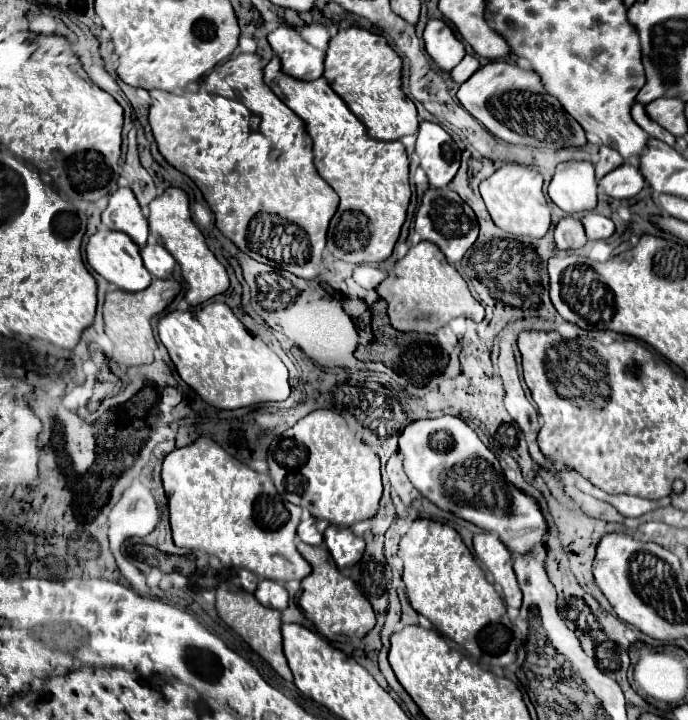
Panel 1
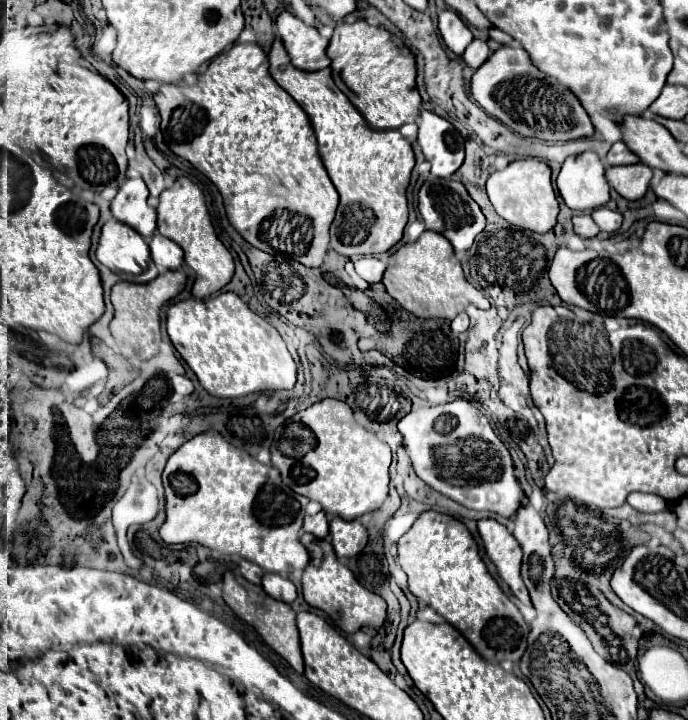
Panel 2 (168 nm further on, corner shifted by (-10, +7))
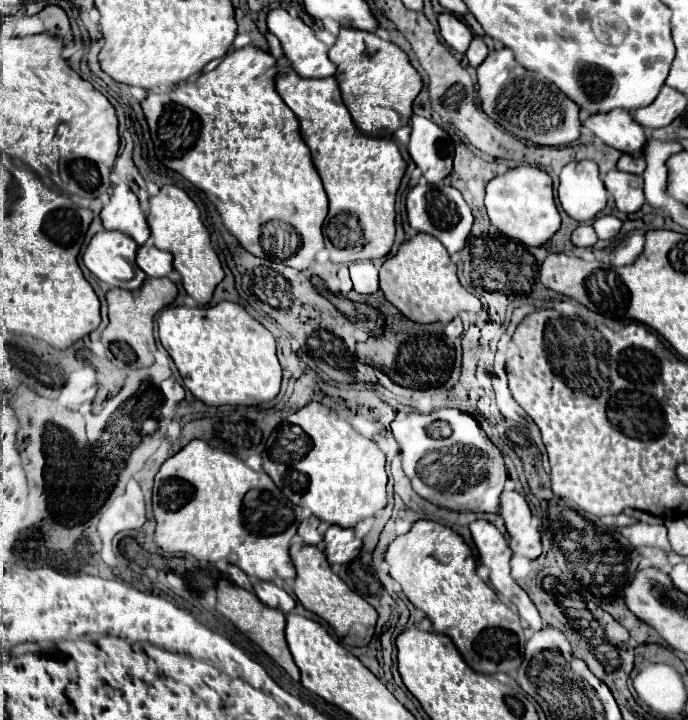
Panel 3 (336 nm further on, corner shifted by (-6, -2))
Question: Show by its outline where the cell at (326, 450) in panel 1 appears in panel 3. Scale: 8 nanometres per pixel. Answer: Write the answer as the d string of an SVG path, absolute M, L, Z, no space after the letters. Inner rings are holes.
M309 402L305 408L285 418L273 430L263 452L263 468L285 498L289 498L295 506L309 508L319 520L325 520L329 524L353 528L357 522L375 516L375 512L387 504L385 454L373 440L363 438L351 428L349 422L339 418L335 410L319 402Z

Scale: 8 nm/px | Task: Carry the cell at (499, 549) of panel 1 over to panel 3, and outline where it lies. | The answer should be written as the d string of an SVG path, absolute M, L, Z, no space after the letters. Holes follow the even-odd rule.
M475 520L469 524L469 530L473 534L473 542L479 550L479 560L483 566L491 570L491 584L493 588L509 598L513 604L519 606L521 614L529 620L535 620L535 626L541 626L541 616L537 610L533 610L533 604L529 602L527 594L513 582L509 574L509 562L511 562L511 548L505 542L503 534L487 520Z

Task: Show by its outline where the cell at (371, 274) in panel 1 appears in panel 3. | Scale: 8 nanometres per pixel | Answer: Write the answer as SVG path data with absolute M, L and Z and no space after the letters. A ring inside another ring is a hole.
M357 262L349 266L349 274L351 274L351 282L353 282L353 290L361 292L361 294L371 294L379 290L377 284L377 268L371 262Z

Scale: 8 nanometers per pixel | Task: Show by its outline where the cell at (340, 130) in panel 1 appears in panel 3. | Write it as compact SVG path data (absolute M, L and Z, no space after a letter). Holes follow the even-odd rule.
M273 34L265 36L269 52L277 60L275 88L301 122L301 136L311 150L313 164L329 198L323 234L329 242L331 262L345 264L387 256L395 240L395 198L407 168L395 140L361 134L341 100L337 80L333 76L321 80L301 78L289 66L279 40Z

